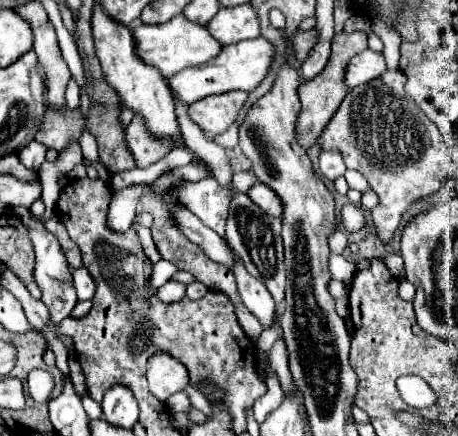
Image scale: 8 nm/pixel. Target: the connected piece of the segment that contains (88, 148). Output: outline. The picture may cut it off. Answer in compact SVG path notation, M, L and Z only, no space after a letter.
M87 130L81 132L81 136L79 136L79 146L81 146L81 150L83 150L83 156L87 156L87 158L93 160L93 162L99 160L99 156L97 156L97 142L95 142L95 138L93 138L91 132L87 132Z

